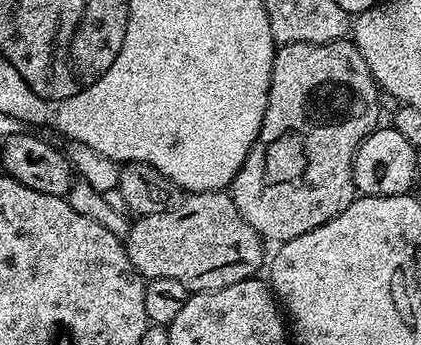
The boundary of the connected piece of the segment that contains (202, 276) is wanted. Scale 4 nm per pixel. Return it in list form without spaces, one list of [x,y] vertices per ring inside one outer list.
[[[227,190],[188,193],[165,212],[136,217],[125,245],[133,268],[144,279],[177,280],[192,292],[229,288],[229,284],[256,277],[265,266],[264,239],[237,212]]]

